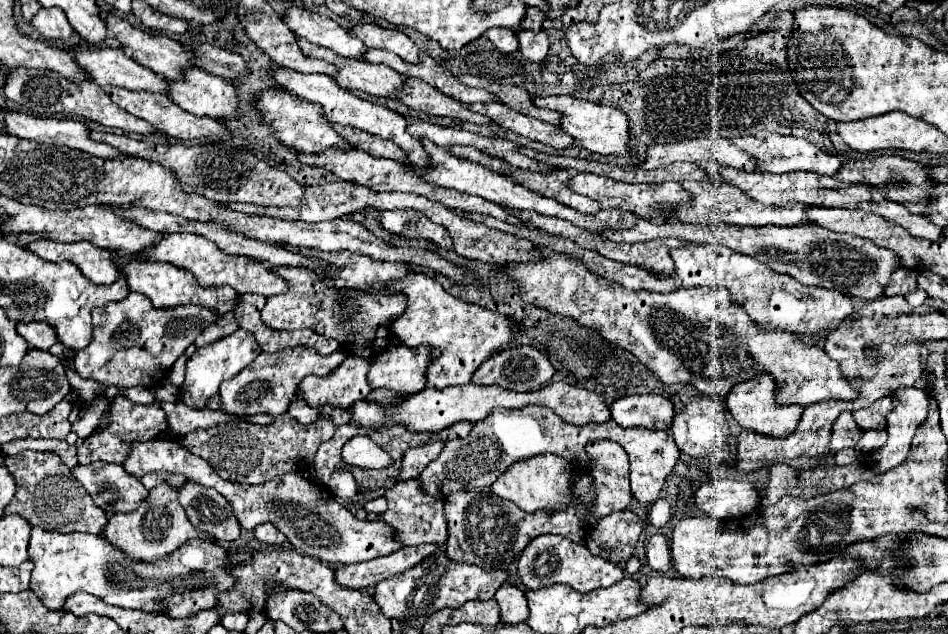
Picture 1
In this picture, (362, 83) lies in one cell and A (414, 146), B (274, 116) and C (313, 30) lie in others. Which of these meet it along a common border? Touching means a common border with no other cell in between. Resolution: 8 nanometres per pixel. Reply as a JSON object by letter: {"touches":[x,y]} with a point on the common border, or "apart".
{"A":{"touches":[341,86]},"B":"apart","C":{"touches":[329,49]}}

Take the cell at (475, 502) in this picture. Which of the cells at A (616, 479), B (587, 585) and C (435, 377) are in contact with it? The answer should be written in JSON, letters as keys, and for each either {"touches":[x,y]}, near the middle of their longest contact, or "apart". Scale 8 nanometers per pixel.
{"A":{"touches":[582,521]},"B":{"touches":[548,533]},"C":"apart"}

